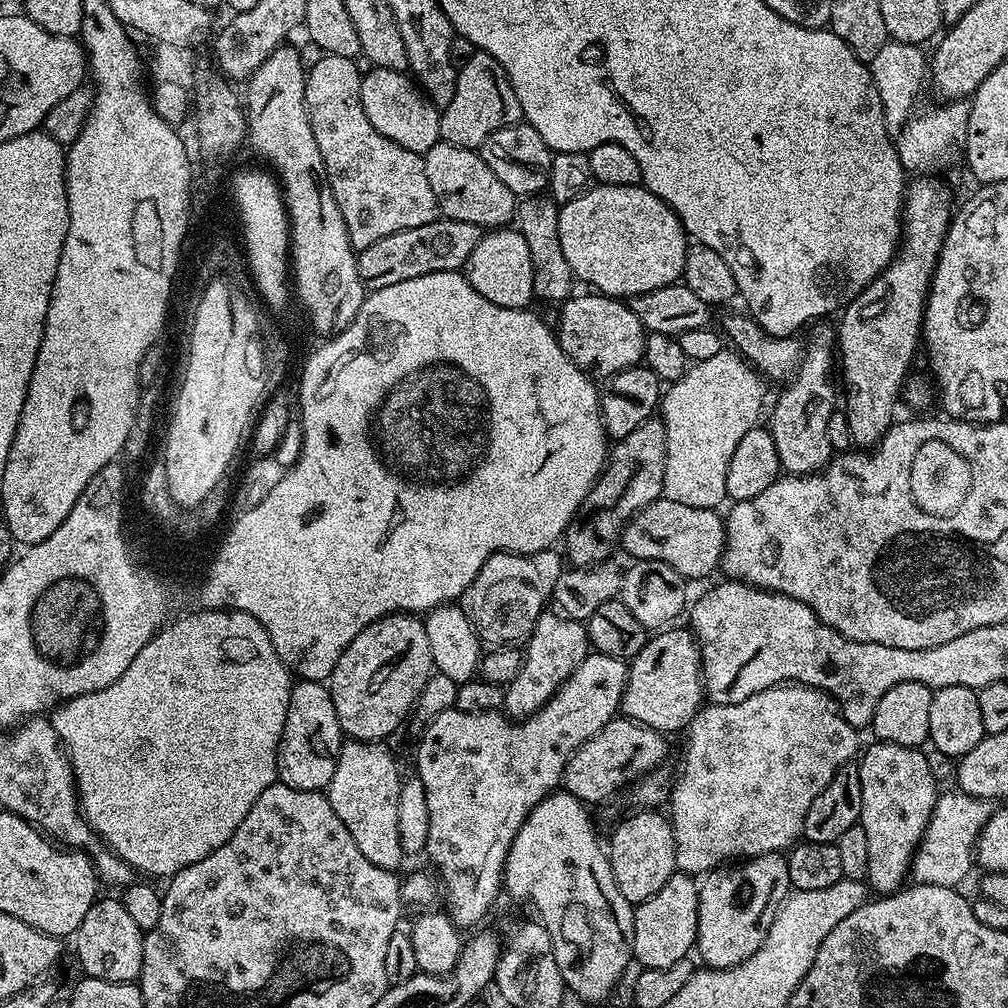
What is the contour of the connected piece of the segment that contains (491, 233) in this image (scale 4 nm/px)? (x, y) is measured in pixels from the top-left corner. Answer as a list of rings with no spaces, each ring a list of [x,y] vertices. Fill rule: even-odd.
[[[505,226],[485,231],[483,238],[474,246],[474,254],[464,263],[463,275],[467,276],[470,286],[482,298],[490,298],[498,306],[523,308],[534,300],[534,271],[526,239],[515,227]]]

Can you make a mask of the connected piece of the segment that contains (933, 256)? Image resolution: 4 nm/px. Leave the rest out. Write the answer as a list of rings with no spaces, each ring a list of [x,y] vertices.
[[[920,174],[915,177],[916,180],[907,185],[904,193],[904,211],[902,213],[902,235],[900,237],[900,243],[897,247],[895,256],[892,257],[892,261],[880,271],[874,279],[871,280],[860,291],[849,304],[845,304],[842,311],[839,313],[838,319],[838,364],[844,367],[844,384],[842,380],[842,400],[846,405],[846,411],[848,413],[848,425],[850,426],[850,434],[852,435],[852,443],[857,449],[868,450],[875,446],[881,438],[886,434],[886,430],[891,428],[896,416],[896,403],[901,403],[902,393],[906,387],[906,381],[904,379],[908,376],[908,367],[912,364],[912,359],[916,356],[916,348],[921,347],[922,344],[922,329],[924,326],[924,304],[928,300],[928,287],[932,285],[932,275],[936,269],[936,259],[940,256],[940,251],[944,245],[944,239],[948,233],[948,226],[952,223],[954,215],[954,204],[948,201],[948,192],[944,189],[944,184],[940,180],[935,180],[935,175],[932,174]]]

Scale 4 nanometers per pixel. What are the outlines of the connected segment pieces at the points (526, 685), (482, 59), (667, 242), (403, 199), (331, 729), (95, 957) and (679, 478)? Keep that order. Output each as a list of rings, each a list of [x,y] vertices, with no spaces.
[[[545,611],[538,618],[528,643],[523,645],[518,674],[504,688],[503,711],[509,717],[523,718],[534,715],[588,657],[590,645],[587,627],[579,620],[566,620],[563,615],[551,611]]]
[[[477,50],[472,55],[472,68],[468,68],[468,72],[457,71],[456,85],[460,87],[460,92],[454,92],[454,98],[450,98],[450,102],[439,113],[441,141],[476,150],[482,142],[486,142],[486,138],[490,138],[490,134],[494,134],[494,130],[521,119],[518,94],[514,94],[514,86],[510,86],[506,70],[500,72],[500,92],[492,88],[492,72],[488,72],[488,64],[495,61],[490,54]]]
[[[596,184],[586,194],[559,205],[559,212],[558,238],[561,240],[562,254],[569,263],[573,277],[577,281],[585,280],[592,287],[589,289],[606,296],[631,298],[675,284],[683,277],[690,237],[684,231],[676,211],[649,188],[640,184]]]
[[[326,54],[318,66],[307,69],[304,78],[310,130],[322,153],[334,202],[342,210],[348,237],[357,250],[386,238],[386,234],[426,226],[441,215],[426,179],[423,155],[384,137],[370,124],[362,106],[362,69],[358,65],[356,60]]]
[[[297,679],[292,686],[290,710],[286,710],[286,726],[276,755],[279,783],[294,790],[324,792],[334,778],[341,743],[342,733],[331,691],[319,680]]]
[[[96,899],[90,910],[86,910],[86,918],[82,918],[82,926],[78,926],[74,937],[81,973],[106,982],[130,984],[139,981],[144,938],[145,933],[140,931],[134,918],[130,918],[123,899]]]
[[[725,350],[706,358],[706,362],[692,364],[682,378],[671,381],[663,389],[659,415],[666,430],[666,470],[664,471],[664,496],[686,506],[719,509],[720,499],[727,497],[726,470],[734,449],[746,430],[761,423],[760,411],[764,408],[765,377],[761,376],[739,352]]]

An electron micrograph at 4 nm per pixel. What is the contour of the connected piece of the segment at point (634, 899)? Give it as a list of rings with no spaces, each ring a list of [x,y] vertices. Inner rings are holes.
[[[636,810],[633,816],[628,816],[616,829],[612,832],[612,841],[607,841],[606,851],[608,861],[612,867],[614,874],[614,882],[618,882],[618,890],[622,890],[622,898],[626,898],[629,904],[635,906],[646,902],[646,898],[650,898],[654,894],[658,894],[658,890],[662,890],[662,886],[666,886],[666,882],[677,871],[676,867],[676,839],[672,833],[672,825],[667,815],[663,816],[660,810]]]

